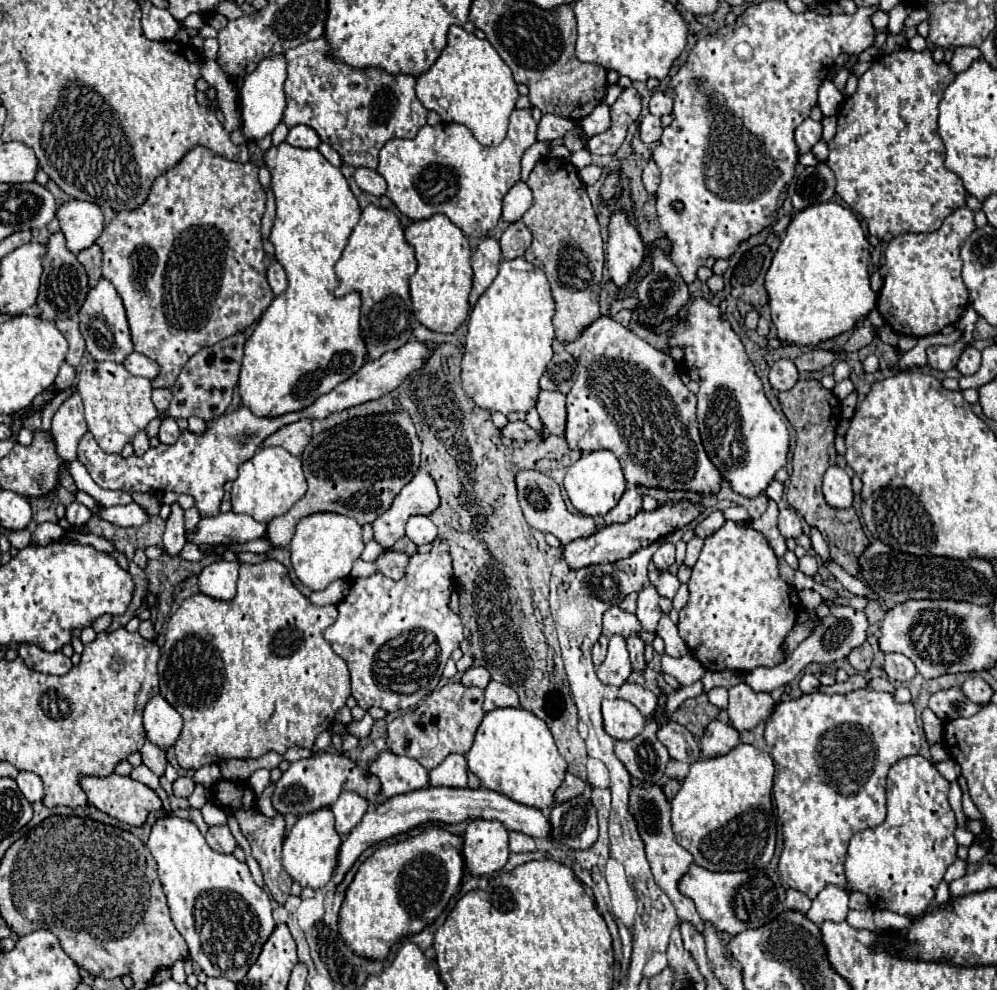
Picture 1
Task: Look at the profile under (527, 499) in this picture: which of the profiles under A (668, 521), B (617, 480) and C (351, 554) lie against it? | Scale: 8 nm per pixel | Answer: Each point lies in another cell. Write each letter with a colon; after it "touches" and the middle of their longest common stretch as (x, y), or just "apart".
A: touches (581, 537)
B: touches (589, 515)
C: apart

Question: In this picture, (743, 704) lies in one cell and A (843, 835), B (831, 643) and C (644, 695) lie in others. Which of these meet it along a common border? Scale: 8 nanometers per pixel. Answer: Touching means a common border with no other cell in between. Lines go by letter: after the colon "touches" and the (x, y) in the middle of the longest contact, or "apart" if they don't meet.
A: touches (771, 712)
B: touches (753, 690)
C: apart

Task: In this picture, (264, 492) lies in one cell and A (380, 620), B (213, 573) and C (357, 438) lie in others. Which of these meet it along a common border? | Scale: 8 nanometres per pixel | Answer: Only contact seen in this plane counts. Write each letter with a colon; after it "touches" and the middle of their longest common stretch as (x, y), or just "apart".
A: apart
B: apart
C: touches (300, 499)

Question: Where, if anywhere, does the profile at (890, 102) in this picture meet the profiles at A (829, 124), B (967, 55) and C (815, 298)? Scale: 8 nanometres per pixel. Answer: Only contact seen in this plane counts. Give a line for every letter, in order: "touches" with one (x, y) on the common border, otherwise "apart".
A: touches (836, 130)
B: touches (951, 68)
C: touches (845, 205)

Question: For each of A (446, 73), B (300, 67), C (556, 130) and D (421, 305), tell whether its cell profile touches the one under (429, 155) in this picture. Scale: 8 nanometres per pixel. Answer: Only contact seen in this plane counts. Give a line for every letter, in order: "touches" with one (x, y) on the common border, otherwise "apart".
A: touches (475, 136)
B: touches (397, 137)
C: touches (536, 131)
D: touches (449, 221)

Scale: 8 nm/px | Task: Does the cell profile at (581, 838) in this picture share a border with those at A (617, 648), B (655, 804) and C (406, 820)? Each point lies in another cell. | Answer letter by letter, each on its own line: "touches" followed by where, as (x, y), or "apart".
A: apart
B: apart
C: touches (550, 825)

